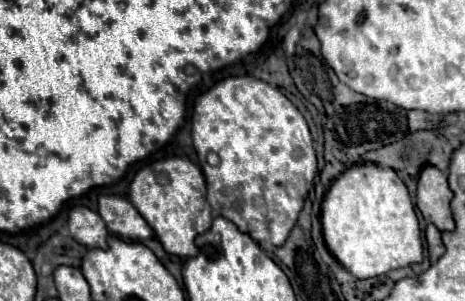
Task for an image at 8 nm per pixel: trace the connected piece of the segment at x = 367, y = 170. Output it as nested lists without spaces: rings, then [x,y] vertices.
[[[374,163],[354,165],[346,169],[326,193],[321,207],[321,225],[324,241],[338,263],[358,279],[372,279],[376,275],[388,273],[392,269],[408,267],[412,263],[422,263],[422,237],[416,219],[414,203],[408,197],[406,185],[394,173],[394,169],[384,169]]]

